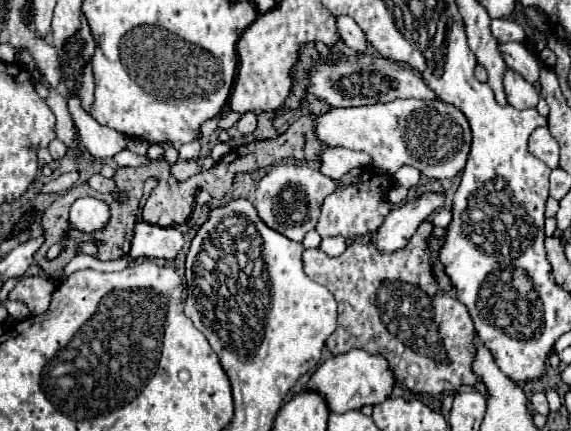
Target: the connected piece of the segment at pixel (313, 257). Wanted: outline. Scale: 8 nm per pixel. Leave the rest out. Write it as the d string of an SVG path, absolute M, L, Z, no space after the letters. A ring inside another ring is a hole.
M421 223L407 247L393 253L381 253L373 241L353 241L339 257L329 257L321 249L305 249L303 265L305 273L325 285L339 305L337 329L327 339L327 349L333 355L349 349L381 353L395 381L413 393L443 401L445 391L457 395L461 385L479 383L479 375L471 369L475 361L471 315L463 303L439 289L431 273L427 253L431 229L431 223Z

